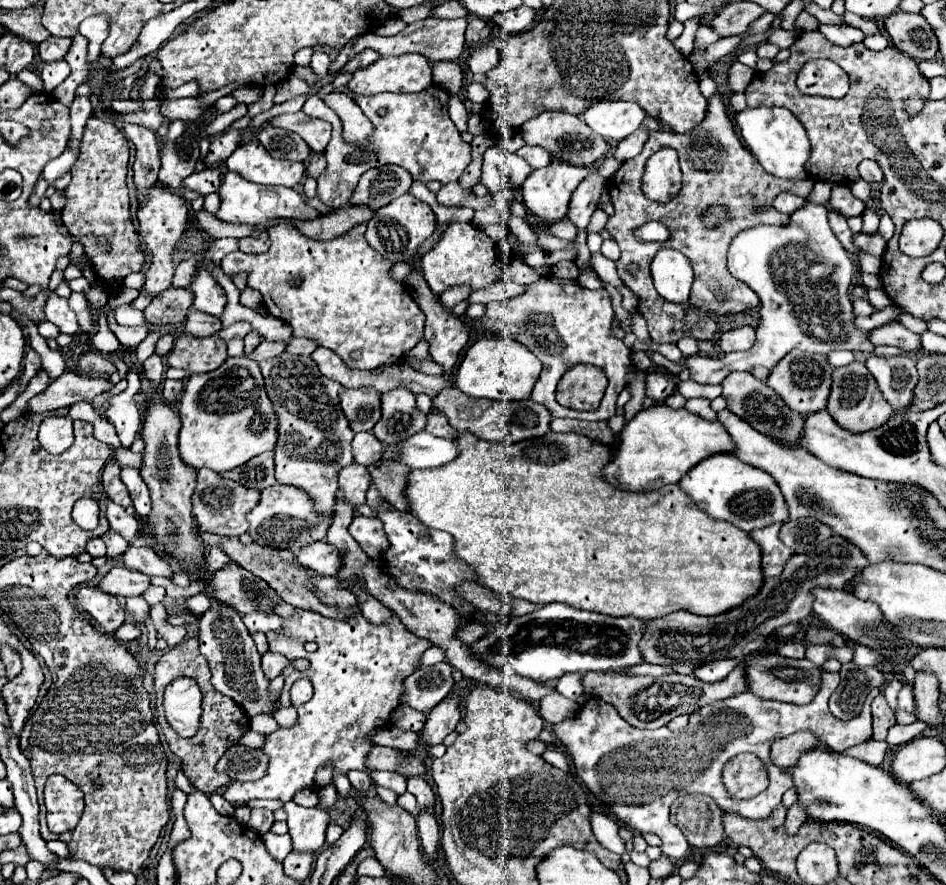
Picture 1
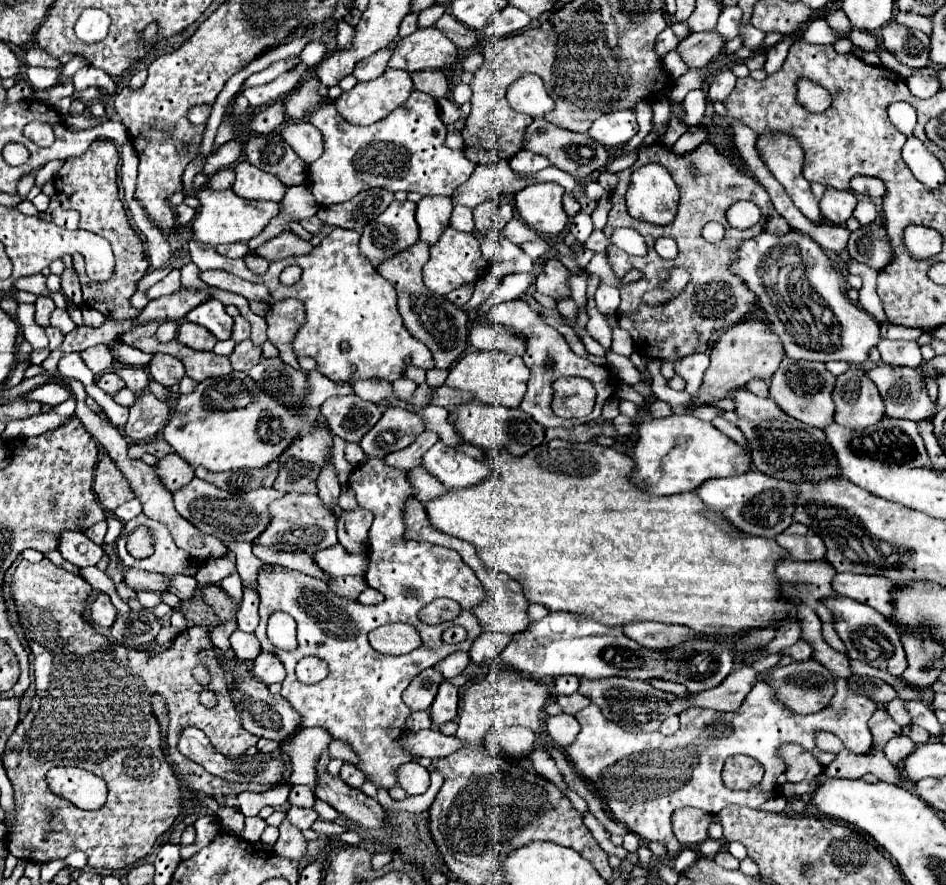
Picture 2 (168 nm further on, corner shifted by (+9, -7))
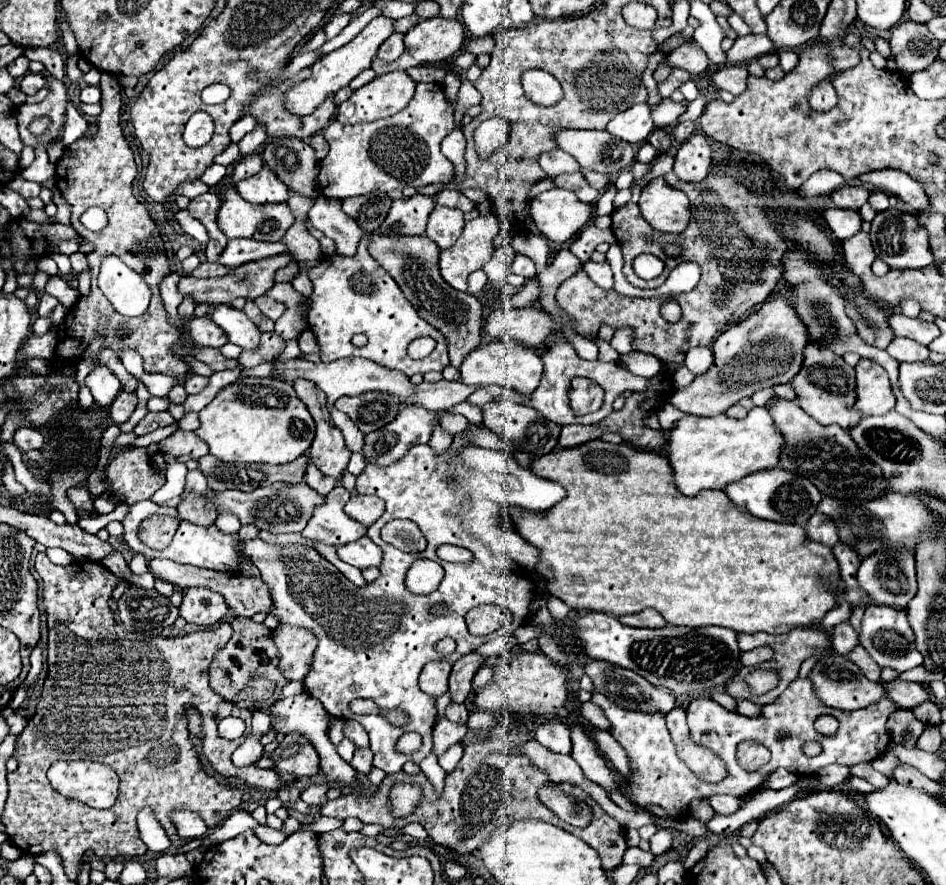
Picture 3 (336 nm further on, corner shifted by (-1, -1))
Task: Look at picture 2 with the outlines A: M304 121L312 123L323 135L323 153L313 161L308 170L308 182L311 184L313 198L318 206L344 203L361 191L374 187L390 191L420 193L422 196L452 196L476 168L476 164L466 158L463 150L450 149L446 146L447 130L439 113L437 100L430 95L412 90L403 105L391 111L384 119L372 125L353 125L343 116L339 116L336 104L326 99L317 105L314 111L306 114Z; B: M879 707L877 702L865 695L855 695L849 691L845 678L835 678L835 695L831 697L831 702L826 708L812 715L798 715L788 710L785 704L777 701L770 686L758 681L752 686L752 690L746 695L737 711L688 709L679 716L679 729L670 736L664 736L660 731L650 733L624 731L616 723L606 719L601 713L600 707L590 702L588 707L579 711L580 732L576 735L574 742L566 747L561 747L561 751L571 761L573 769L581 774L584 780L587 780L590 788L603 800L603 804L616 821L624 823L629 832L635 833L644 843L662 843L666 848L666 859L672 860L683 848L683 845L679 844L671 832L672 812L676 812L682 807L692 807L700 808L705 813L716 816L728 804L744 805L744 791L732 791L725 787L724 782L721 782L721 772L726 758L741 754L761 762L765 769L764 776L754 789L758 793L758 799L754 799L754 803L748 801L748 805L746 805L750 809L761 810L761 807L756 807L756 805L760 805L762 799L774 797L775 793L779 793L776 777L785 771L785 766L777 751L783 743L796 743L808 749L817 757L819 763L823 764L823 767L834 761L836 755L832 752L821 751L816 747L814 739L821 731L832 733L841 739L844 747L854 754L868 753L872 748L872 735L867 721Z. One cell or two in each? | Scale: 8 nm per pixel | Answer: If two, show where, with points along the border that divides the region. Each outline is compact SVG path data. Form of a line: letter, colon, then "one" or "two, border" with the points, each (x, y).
A: one
B: one

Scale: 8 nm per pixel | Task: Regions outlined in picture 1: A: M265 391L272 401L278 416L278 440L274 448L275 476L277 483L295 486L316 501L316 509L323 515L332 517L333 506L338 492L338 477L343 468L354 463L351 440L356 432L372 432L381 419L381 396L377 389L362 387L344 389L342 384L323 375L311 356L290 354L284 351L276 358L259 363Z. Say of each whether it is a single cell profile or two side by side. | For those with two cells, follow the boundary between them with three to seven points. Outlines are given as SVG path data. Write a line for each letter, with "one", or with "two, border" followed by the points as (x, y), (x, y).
A: two, border (343, 388), (338, 394), (339, 405), (350, 429), (354, 433)

